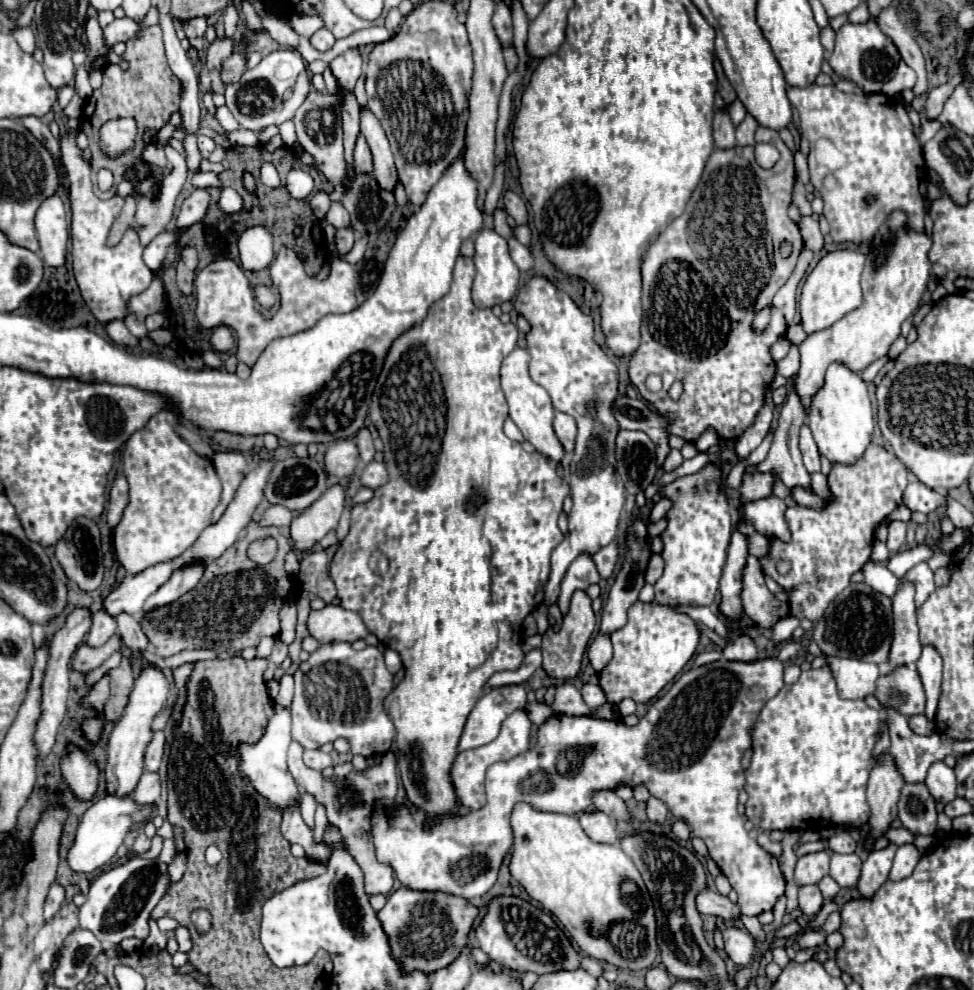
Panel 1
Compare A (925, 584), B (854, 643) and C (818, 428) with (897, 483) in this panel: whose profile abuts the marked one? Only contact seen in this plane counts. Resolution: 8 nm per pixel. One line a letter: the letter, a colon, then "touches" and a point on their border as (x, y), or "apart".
A: apart
B: touches (831, 601)
C: touches (856, 458)

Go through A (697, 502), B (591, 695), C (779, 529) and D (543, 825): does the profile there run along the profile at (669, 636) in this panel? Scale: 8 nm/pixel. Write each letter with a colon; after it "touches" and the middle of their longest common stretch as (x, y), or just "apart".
A: touches (665, 604)
B: touches (601, 689)
C: apart
D: apart

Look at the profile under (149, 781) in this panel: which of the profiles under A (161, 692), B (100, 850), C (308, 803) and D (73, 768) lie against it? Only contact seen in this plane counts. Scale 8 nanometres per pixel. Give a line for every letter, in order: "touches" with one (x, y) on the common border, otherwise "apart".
A: touches (137, 783)
B: touches (141, 807)
C: apart
D: apart

